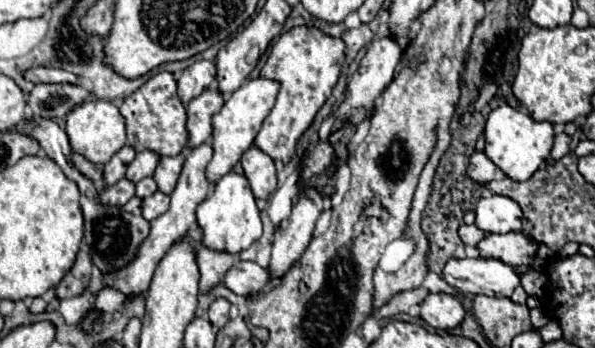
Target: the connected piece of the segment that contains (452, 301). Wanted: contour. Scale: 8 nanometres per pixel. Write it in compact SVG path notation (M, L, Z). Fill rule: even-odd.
M445 292L429 294L421 304L421 318L433 328L451 330L463 322L465 308L455 296Z

